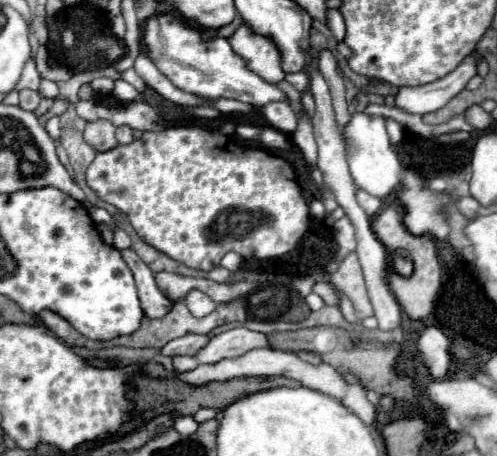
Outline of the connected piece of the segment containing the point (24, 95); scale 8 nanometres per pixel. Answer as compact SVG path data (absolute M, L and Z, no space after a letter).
M28 88L20 90L20 106L22 106L24 110L36 110L38 102L40 102L40 94L38 94L38 92L28 90Z

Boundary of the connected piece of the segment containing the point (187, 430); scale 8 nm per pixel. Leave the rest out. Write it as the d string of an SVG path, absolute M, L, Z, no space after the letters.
M184 416L184 418L176 418L174 420L174 428L180 432L180 434L184 434L184 436L190 436L190 434L194 434L196 430L198 430L198 422L192 418L192 416Z

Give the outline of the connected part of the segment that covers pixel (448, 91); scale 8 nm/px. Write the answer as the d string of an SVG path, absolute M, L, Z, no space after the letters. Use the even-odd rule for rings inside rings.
M472 52L452 74L424 86L416 88L400 88L396 96L396 106L412 112L412 114L428 114L440 110L448 100L452 100L458 92L466 88L466 82L476 74L474 62L478 60L476 52Z

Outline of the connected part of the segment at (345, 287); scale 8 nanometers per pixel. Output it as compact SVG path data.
M350 252L340 262L338 270L334 274L330 274L328 282L334 284L340 292L344 292L352 300L358 320L364 320L366 316L372 316L372 306L370 306L370 300L368 300L368 294L366 294L362 268L360 268L358 256L354 252Z

